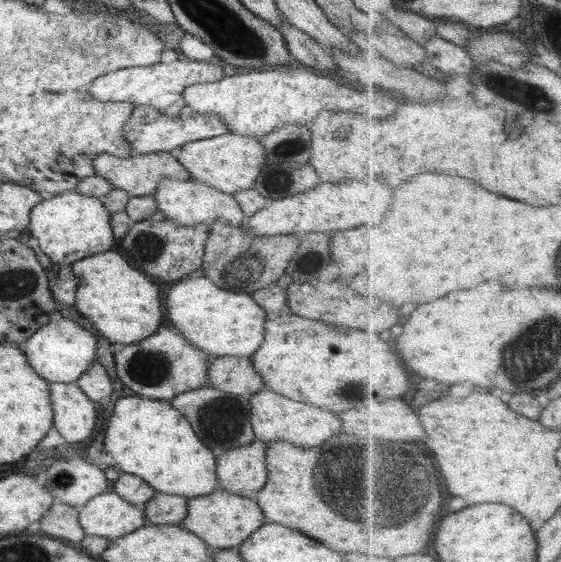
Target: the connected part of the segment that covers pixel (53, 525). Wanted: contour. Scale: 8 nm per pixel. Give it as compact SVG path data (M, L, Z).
M56 502L38 521L34 532L40 532L73 545L78 544L86 536L84 529L78 523L80 508Z

